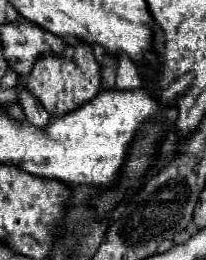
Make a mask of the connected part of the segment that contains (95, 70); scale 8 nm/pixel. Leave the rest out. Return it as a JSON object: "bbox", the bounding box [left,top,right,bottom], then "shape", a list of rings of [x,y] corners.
{"bbox":[28,44,100,116],"shape":[[[66,44],[62,54],[40,54],[28,80],[28,90],[42,102],[42,106],[50,112],[50,116],[64,116],[88,100],[92,100],[100,90],[100,64],[94,58],[94,50],[90,44]]]}

